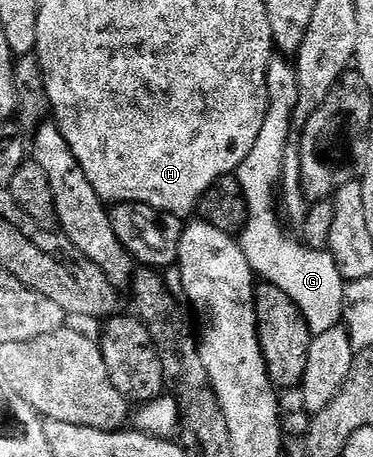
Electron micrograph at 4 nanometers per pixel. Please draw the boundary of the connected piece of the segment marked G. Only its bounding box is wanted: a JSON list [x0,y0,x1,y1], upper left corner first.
[236,59,347,337]

